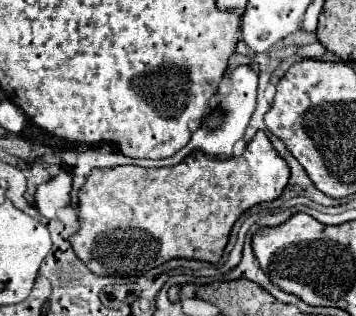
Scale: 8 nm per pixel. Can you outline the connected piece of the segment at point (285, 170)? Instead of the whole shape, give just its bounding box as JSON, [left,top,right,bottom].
[71,130,289,276]

